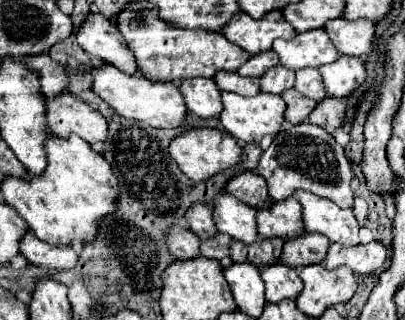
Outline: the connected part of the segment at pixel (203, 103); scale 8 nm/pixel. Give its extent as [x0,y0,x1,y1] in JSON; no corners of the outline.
[179,78,223,118]

